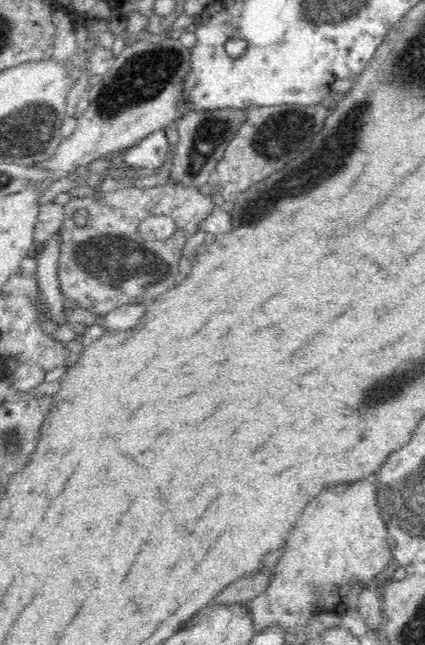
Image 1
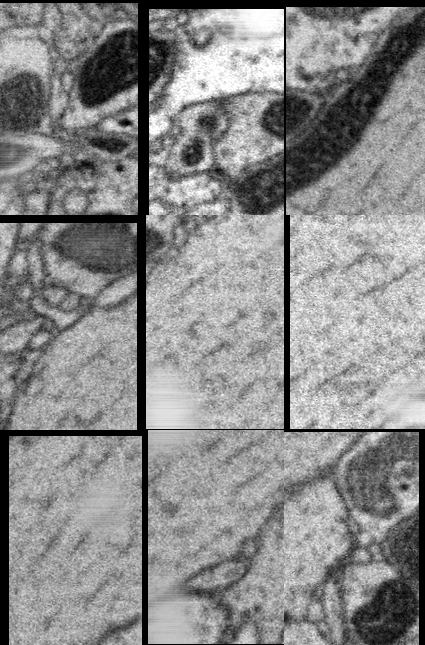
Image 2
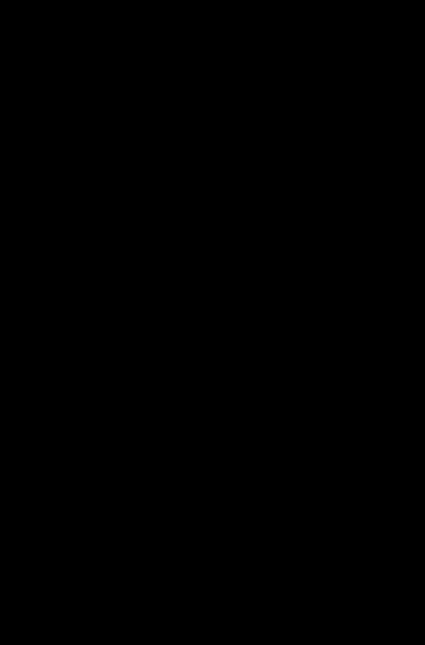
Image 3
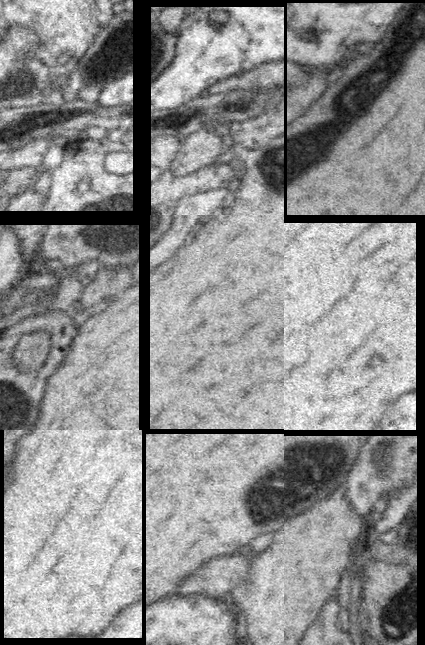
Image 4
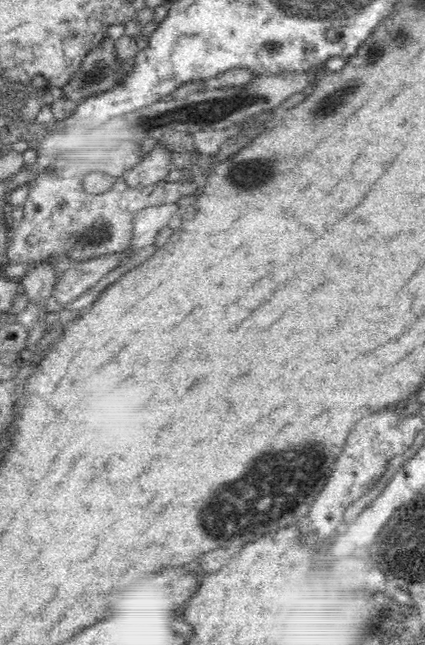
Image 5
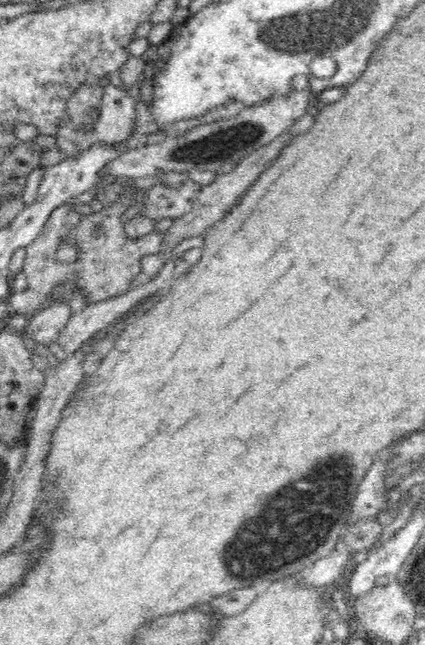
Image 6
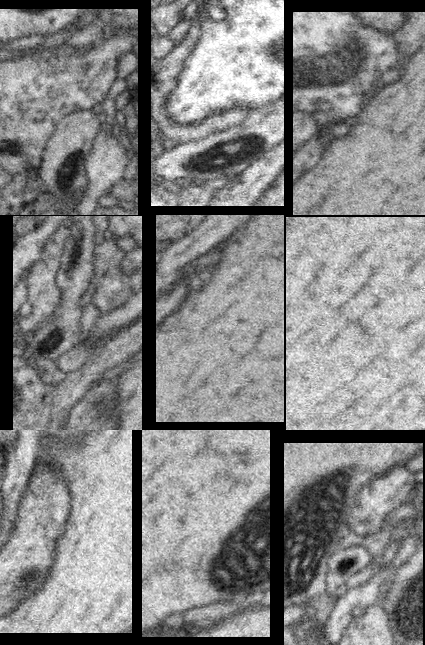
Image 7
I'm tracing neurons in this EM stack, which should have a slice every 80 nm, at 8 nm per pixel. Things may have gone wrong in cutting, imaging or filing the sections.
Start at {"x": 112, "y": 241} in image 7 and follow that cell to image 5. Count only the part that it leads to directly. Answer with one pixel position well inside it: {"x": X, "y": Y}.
{"x": 92, "y": 225}

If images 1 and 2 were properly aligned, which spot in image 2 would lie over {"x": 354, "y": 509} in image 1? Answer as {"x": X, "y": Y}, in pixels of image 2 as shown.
{"x": 322, "y": 489}

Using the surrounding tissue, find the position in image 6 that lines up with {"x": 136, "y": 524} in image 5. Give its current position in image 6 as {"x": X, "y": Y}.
{"x": 159, "y": 567}

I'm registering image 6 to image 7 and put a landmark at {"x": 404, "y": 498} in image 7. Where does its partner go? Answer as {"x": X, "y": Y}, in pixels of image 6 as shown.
{"x": 419, "y": 467}

